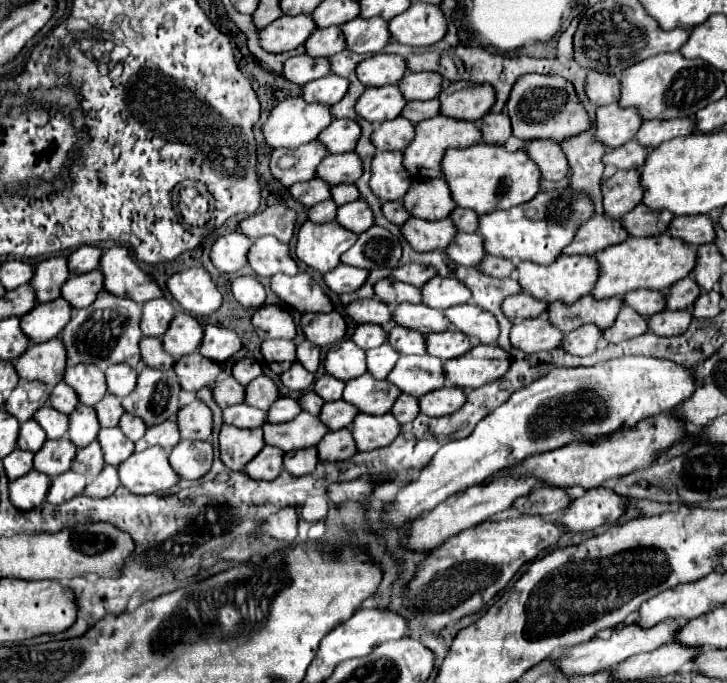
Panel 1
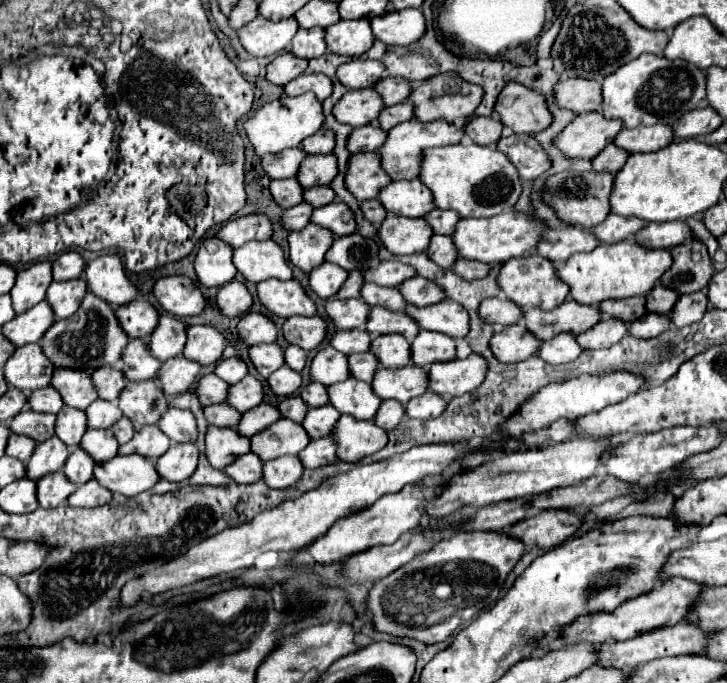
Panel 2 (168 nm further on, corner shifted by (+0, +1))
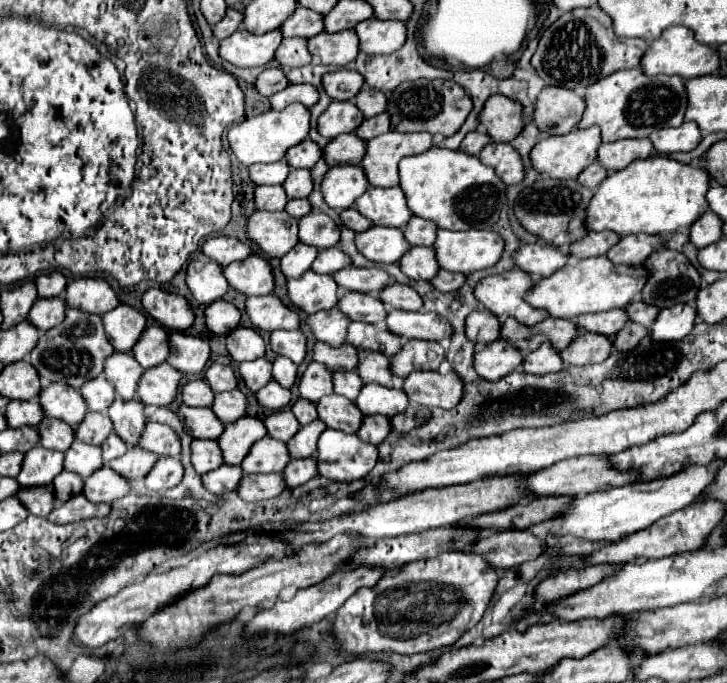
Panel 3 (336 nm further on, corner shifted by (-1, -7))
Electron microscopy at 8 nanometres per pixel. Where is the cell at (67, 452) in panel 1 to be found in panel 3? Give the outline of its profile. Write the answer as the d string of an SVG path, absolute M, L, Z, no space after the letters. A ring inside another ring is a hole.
M43 446L33 448L33 452L25 452L23 468L17 476L21 486L41 486L51 484L55 476L63 470L63 454L57 450L47 450Z

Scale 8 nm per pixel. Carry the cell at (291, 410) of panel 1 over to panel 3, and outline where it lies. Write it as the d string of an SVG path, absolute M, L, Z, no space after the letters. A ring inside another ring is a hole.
M243 416L241 420L227 424L225 432L219 438L223 456L225 456L225 464L241 464L249 448L265 436L267 436L267 428L263 420L259 418Z

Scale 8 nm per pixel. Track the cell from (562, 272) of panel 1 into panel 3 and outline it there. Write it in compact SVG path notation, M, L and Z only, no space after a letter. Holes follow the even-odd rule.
M513 268L507 274L483 278L475 288L475 296L501 320L513 316L521 324L533 326L549 316L545 314L545 308L533 308L529 306L529 302L525 302L525 294L533 288L533 284L535 280L529 272Z

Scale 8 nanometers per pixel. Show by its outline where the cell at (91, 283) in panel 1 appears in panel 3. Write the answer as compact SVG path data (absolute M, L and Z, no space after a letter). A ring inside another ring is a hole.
M59 296L39 298L29 312L29 322L45 332L65 320L65 310L67 310L67 304Z

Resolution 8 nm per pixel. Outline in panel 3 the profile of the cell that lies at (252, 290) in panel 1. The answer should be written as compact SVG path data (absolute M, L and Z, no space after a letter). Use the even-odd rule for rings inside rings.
M217 300L217 302L207 306L205 320L207 320L207 328L213 334L223 336L223 334L229 334L233 328L239 326L241 312L239 312L239 308L235 304L225 302L225 300Z

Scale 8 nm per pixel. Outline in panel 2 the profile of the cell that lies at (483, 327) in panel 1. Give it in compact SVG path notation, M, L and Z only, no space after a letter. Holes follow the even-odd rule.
M442 300L438 304L424 306L424 308L408 306L404 312L408 312L412 320L420 324L420 330L440 332L452 338L464 338L470 330L468 312L460 304L450 300Z

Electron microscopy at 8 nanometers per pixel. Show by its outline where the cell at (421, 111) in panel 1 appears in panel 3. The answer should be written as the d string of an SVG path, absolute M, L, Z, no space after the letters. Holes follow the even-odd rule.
M383 112L383 114L377 114L373 118L365 118L361 128L357 128L355 134L363 140L371 140L375 136L381 136L381 134L389 132L389 130L391 130L391 116L387 112Z

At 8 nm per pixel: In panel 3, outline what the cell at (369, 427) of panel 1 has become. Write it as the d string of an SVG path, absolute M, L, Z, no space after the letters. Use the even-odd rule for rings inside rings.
M327 428L317 444L319 474L339 482L363 478L375 466L377 458L379 450L375 444L333 428Z

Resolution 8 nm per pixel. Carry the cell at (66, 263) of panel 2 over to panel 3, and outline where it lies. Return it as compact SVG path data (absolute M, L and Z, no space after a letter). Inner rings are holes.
M53 270L53 272L37 276L35 284L37 284L39 296L43 296L43 298L61 296L65 292L65 288L67 288L67 278L59 270Z

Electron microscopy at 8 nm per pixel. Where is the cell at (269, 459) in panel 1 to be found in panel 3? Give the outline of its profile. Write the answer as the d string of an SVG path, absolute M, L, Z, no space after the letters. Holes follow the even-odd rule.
M223 464L221 468L207 472L203 476L203 484L213 494L225 494L225 492L231 492L231 490L237 490L239 484L241 484L241 478L243 478L241 466Z

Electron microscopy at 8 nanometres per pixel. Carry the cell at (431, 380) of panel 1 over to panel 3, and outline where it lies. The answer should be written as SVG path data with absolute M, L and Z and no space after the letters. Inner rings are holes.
M367 384L361 388L361 394L357 396L355 404L365 412L365 416L371 414L383 414L387 418L393 418L399 412L405 412L409 406L409 396L403 388L385 388L381 384Z

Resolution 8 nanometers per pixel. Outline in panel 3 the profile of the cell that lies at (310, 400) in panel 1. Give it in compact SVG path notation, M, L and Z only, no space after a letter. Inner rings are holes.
M289 408L275 410L271 416L267 416L265 424L267 424L269 436L273 436L275 440L281 440L281 442L289 442L301 426Z

